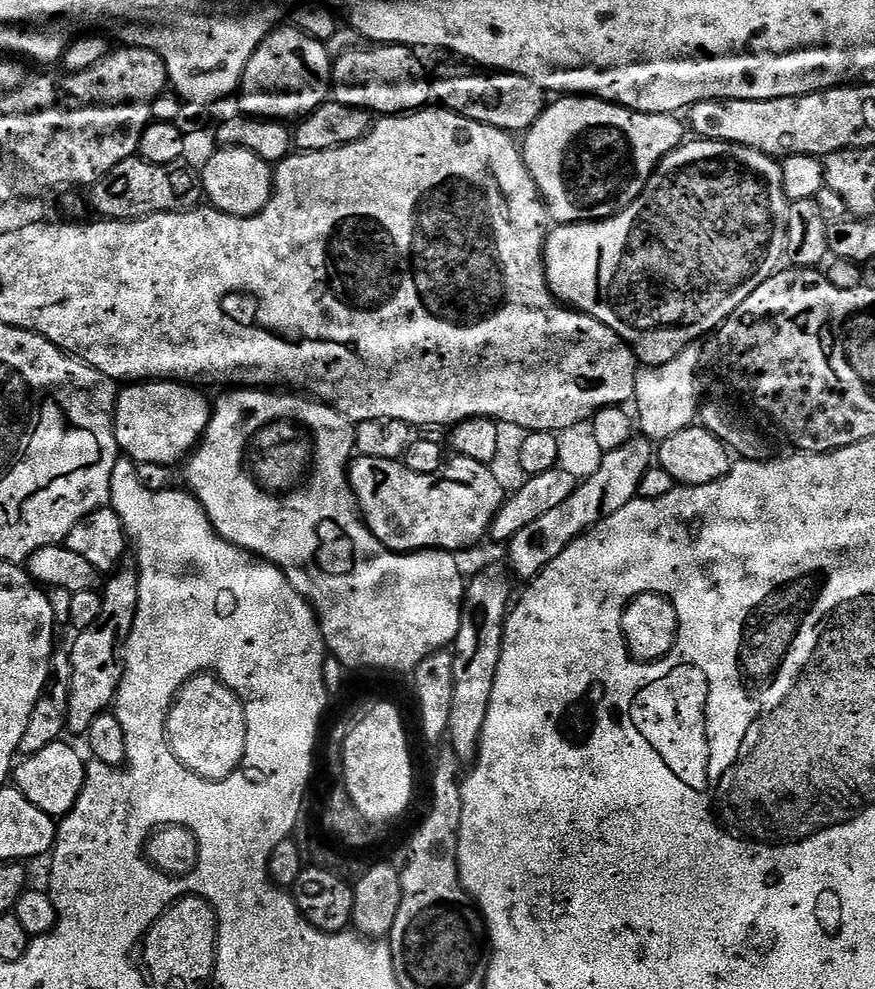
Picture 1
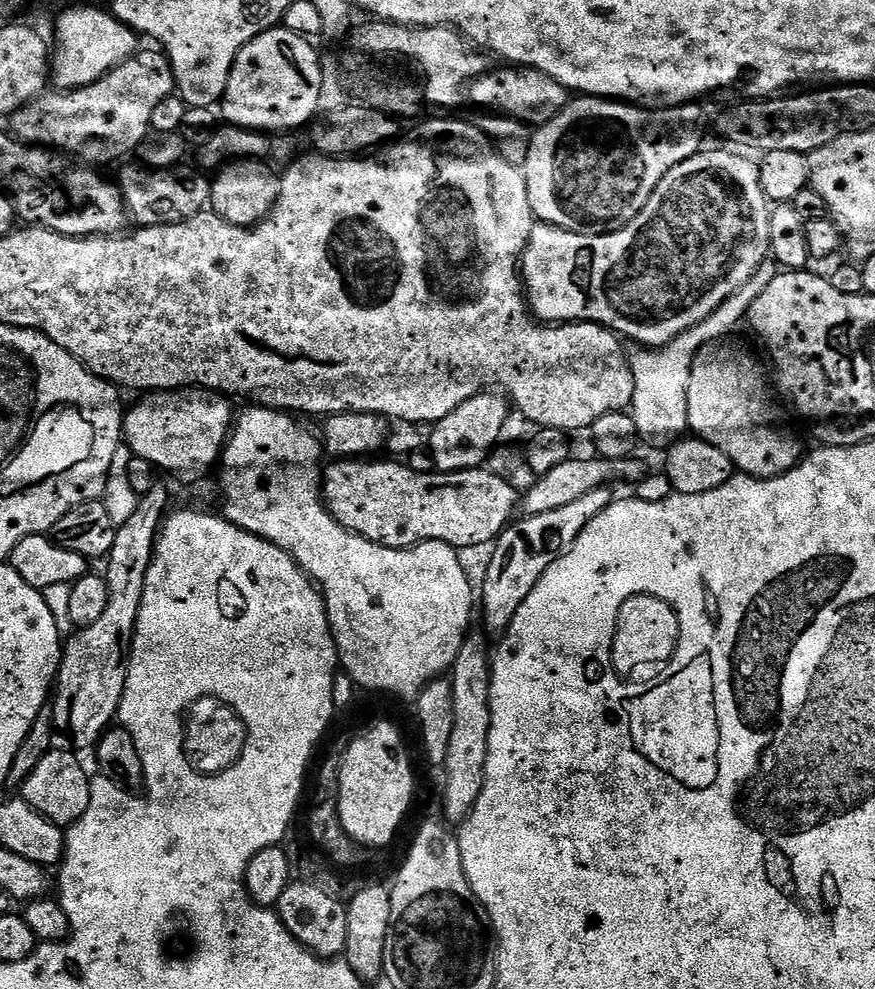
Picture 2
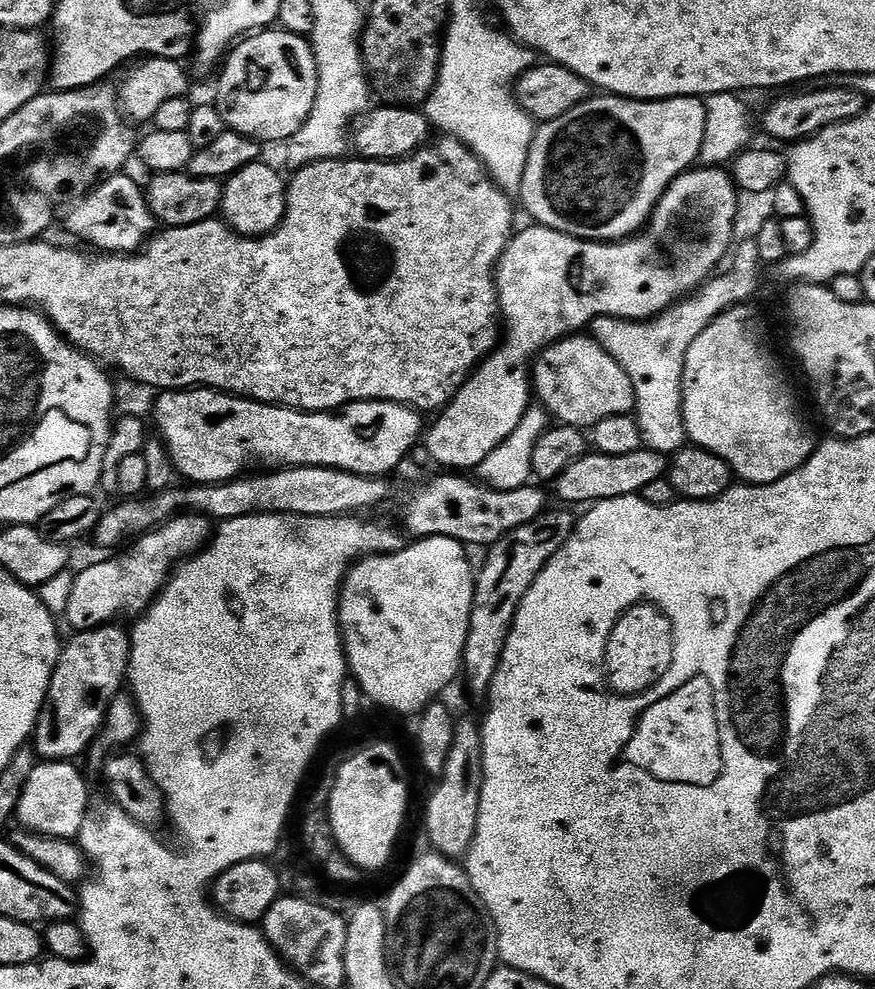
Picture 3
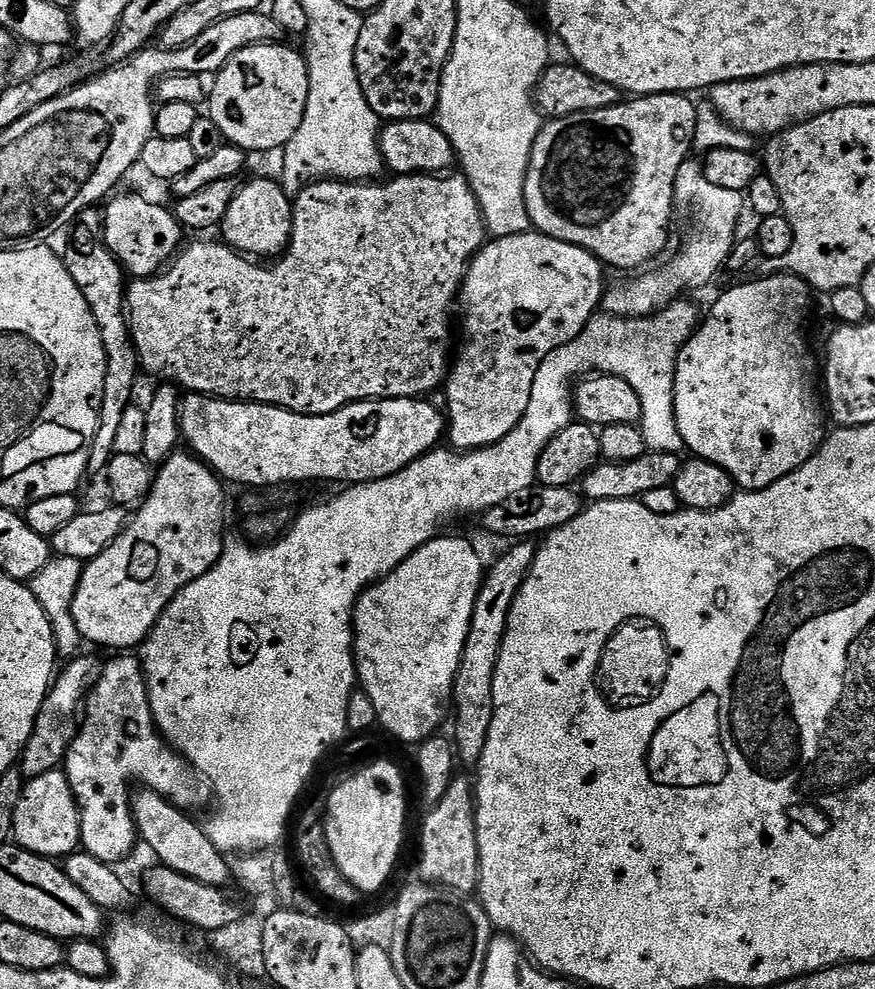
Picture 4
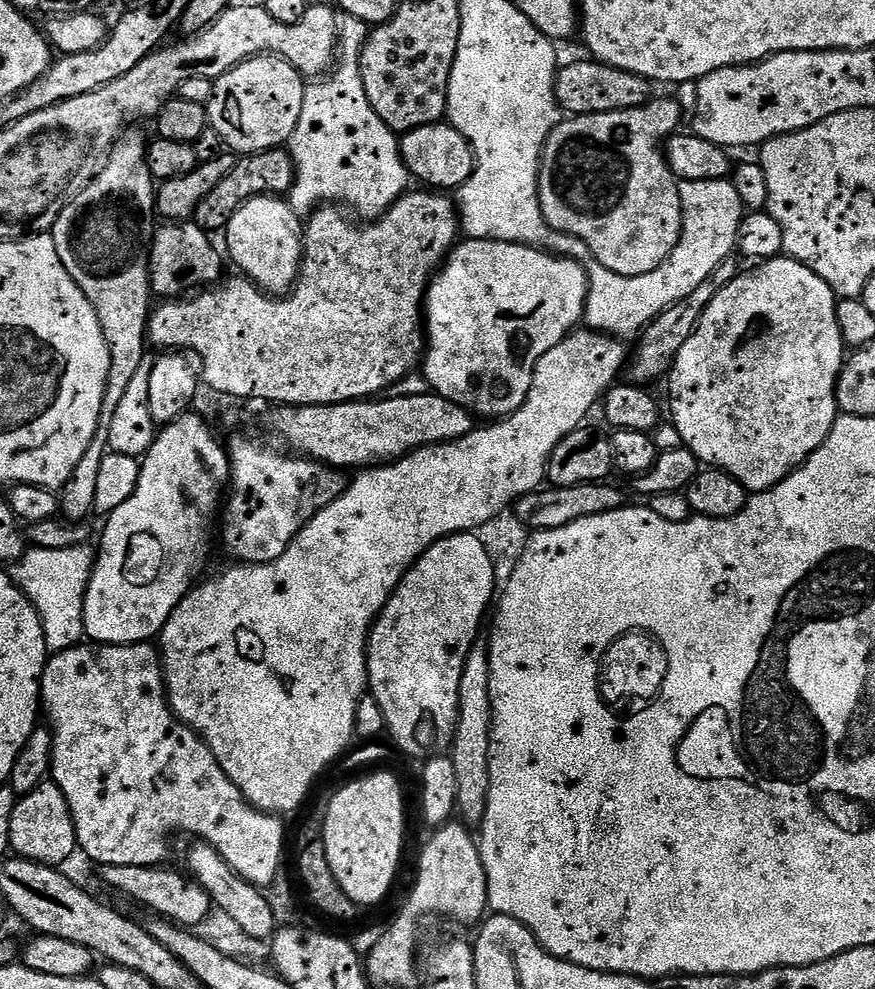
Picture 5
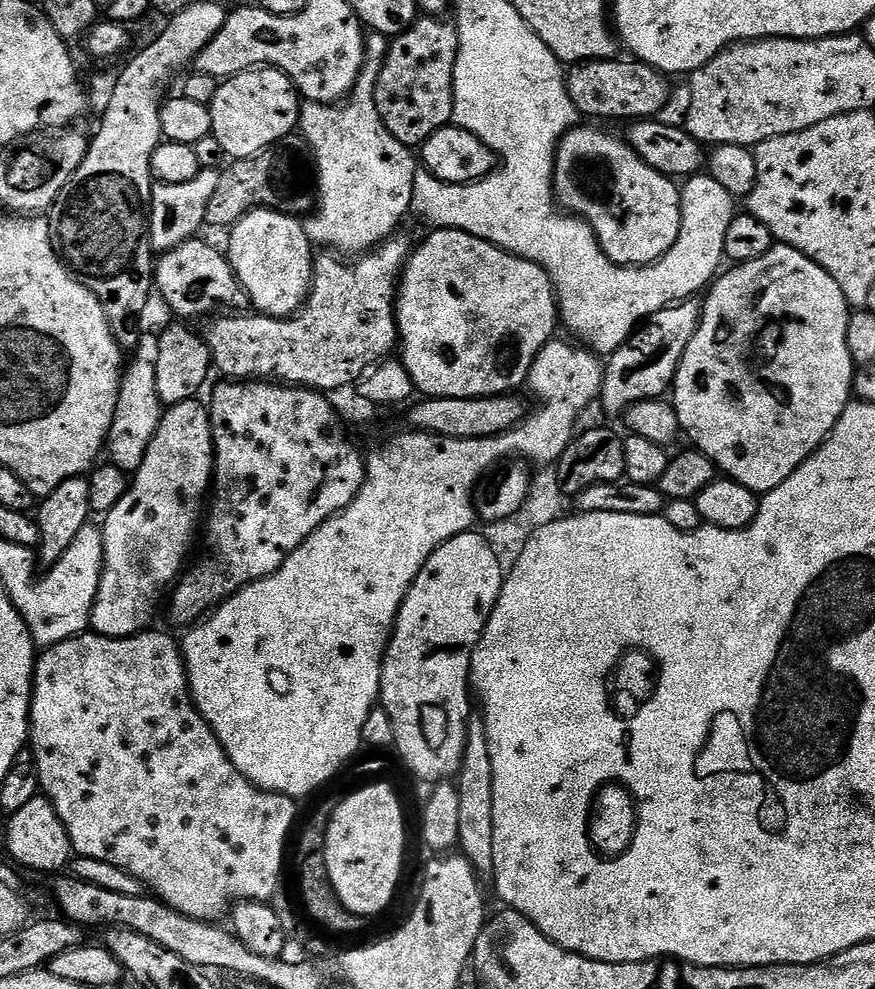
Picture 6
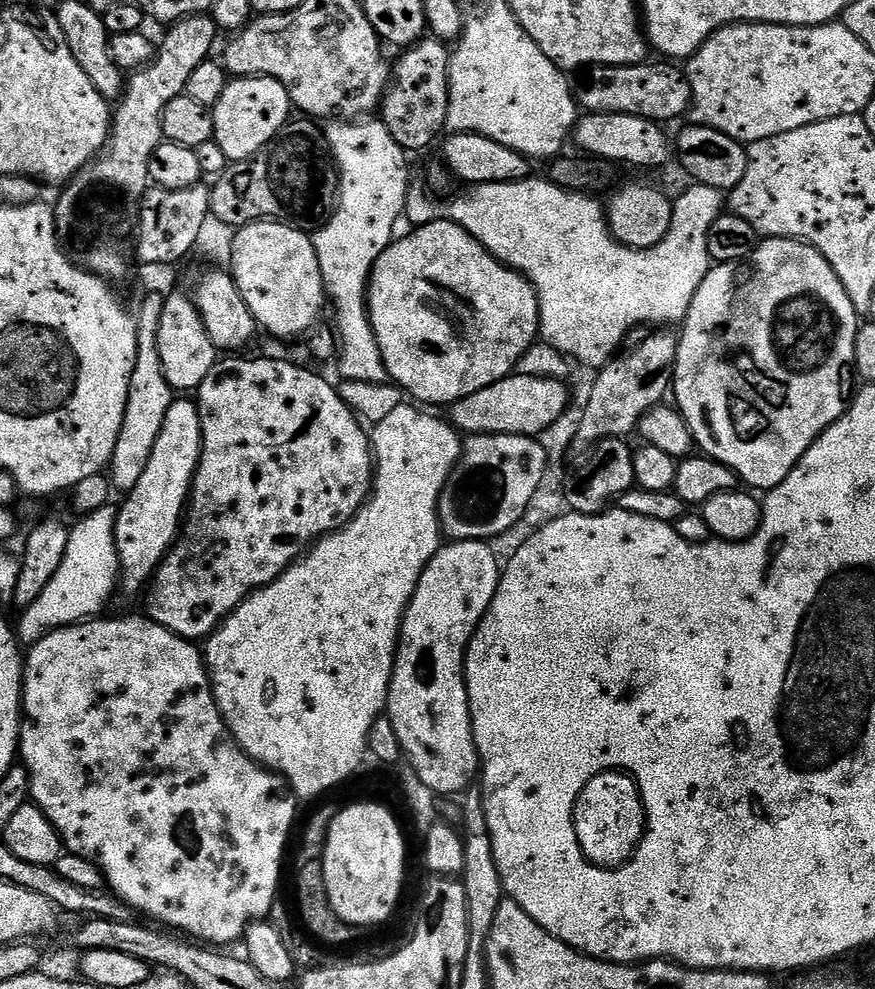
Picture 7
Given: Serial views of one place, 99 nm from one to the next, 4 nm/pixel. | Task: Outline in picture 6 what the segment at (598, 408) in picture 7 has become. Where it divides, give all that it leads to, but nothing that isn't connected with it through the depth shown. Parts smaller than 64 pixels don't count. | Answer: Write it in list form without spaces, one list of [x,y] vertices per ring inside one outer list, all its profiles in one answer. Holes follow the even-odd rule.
[[[693,298],[674,304],[655,312],[637,327],[636,331],[629,336],[628,341],[607,357],[604,364],[604,381],[600,387],[599,402],[608,414],[623,414],[630,406],[634,406],[643,400],[658,400],[665,395],[664,391],[673,387],[676,379],[676,372],[680,369],[682,358],[686,354],[686,346],[690,346],[690,338],[700,325],[700,313],[702,304],[699,299]]]

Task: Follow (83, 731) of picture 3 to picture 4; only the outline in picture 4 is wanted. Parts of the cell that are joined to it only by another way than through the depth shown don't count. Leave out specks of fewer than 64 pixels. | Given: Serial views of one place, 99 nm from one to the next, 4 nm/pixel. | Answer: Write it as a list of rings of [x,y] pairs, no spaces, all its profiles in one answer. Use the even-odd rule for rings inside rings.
[[[76,656],[68,665],[59,669],[53,679],[48,696],[38,710],[38,718],[34,722],[34,730],[26,742],[24,751],[20,754],[18,767],[24,775],[25,781],[40,777],[41,774],[50,774],[57,771],[68,757],[68,748],[74,742],[78,731],[78,717],[82,712],[82,705],[100,677],[101,661],[92,656]]]

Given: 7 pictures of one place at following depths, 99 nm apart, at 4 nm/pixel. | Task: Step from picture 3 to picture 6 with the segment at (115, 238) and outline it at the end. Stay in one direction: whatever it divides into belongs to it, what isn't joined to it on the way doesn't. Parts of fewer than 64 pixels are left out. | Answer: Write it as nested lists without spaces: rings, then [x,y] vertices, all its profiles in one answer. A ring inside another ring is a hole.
[[[193,238],[182,242],[182,246],[178,246],[173,252],[163,253],[155,261],[154,284],[158,289],[158,296],[161,296],[180,318],[204,316],[207,312],[220,314],[225,310],[247,309],[250,304],[248,295],[238,282],[227,255],[200,239]]]

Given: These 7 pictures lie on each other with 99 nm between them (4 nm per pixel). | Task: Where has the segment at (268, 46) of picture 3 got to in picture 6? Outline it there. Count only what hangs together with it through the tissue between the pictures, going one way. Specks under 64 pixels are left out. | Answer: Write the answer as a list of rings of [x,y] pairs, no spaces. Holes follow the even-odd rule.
[[[265,66],[227,77],[217,87],[210,107],[212,135],[222,142],[222,150],[226,150],[232,160],[245,160],[297,131],[302,100],[285,72]]]

